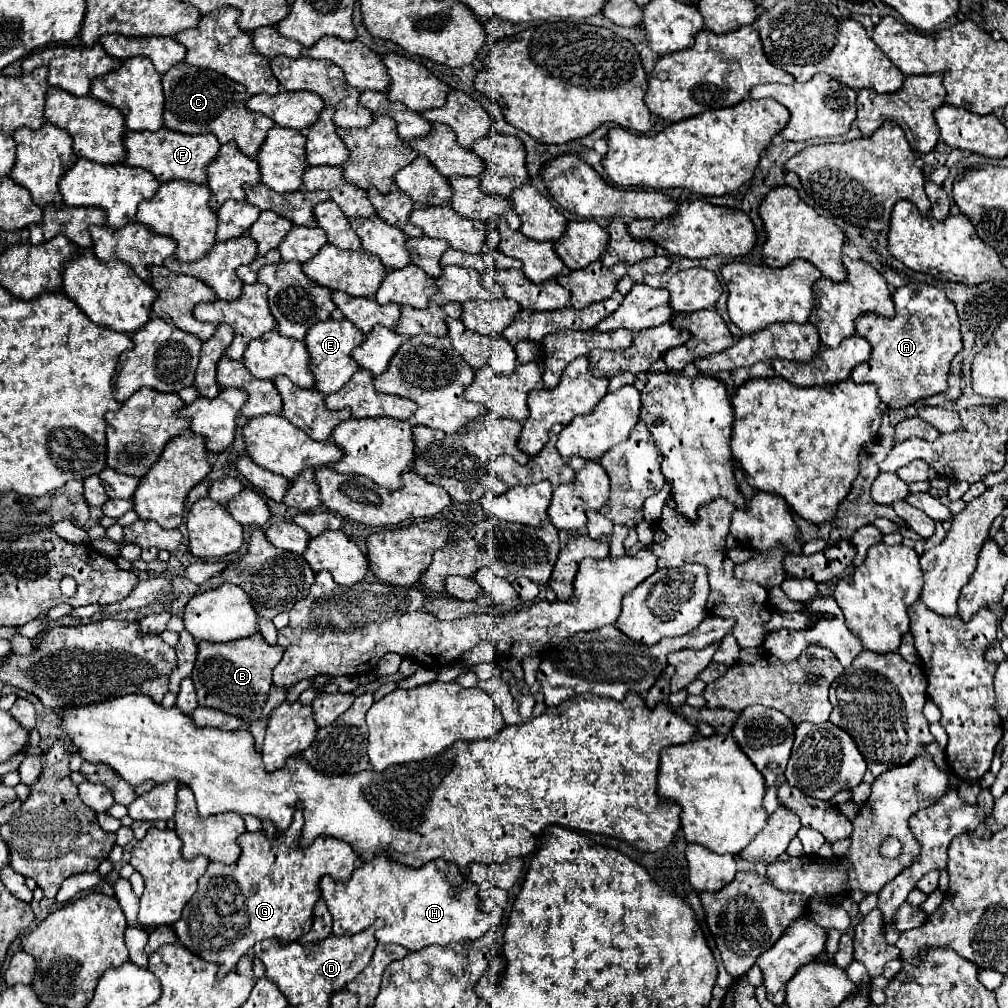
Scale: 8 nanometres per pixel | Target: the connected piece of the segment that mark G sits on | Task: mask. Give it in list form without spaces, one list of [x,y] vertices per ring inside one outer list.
[[[301,809],[295,811],[291,821],[291,831],[285,831],[281,835],[275,835],[273,839],[267,839],[265,831],[255,833],[243,833],[241,835],[241,857],[231,863],[219,863],[211,861],[207,865],[205,875],[199,879],[199,889],[191,897],[191,901],[185,905],[181,919],[175,921],[171,927],[179,939],[189,951],[197,953],[205,961],[219,965],[219,977],[223,977],[227,971],[235,967],[235,963],[259,941],[277,937],[279,941],[297,941],[301,935],[305,935],[311,929],[313,923],[313,907],[319,901],[319,879],[323,875],[331,875],[333,879],[347,879],[353,869],[359,863],[357,853],[347,845],[345,841],[339,841],[335,837],[317,837],[311,845],[301,847],[299,835],[303,829],[303,813]]]

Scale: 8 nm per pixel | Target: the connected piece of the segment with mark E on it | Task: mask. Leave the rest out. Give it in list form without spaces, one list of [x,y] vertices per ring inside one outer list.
[[[329,319],[329,321],[319,321],[309,327],[305,335],[305,347],[309,351],[309,367],[315,377],[315,389],[329,395],[339,391],[355,371],[359,371],[359,365],[351,359],[351,351],[365,339],[365,335],[347,319]]]

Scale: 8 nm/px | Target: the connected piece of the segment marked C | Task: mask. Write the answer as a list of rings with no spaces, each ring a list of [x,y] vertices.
[[[185,61],[173,65],[163,77],[163,91],[165,91],[165,111],[163,121],[165,127],[179,133],[213,133],[219,143],[235,141],[239,151],[247,157],[255,157],[257,149],[261,147],[267,131],[275,125],[269,117],[261,113],[253,113],[245,107],[247,91],[243,85],[215,73],[203,71],[193,67]]]

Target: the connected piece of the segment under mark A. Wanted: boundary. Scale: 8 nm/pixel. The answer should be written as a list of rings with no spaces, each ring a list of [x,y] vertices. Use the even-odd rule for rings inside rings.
[[[907,283],[893,293],[893,301],[897,311],[893,319],[875,313],[855,319],[855,329],[869,341],[871,355],[851,371],[849,379],[855,383],[875,383],[881,401],[889,409],[901,409],[947,389],[951,359],[961,351],[961,331],[953,301],[933,285]]]

